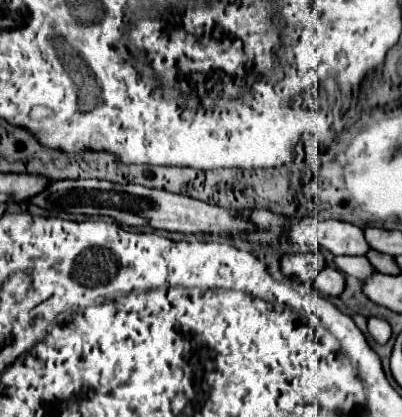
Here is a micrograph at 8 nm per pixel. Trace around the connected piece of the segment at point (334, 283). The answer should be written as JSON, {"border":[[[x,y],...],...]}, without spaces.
{"border":[[[326,267],[326,269],[320,271],[320,275],[316,277],[316,283],[314,283],[314,285],[316,285],[316,289],[318,289],[320,293],[330,295],[330,297],[338,297],[338,295],[342,295],[346,281],[344,281],[344,275],[340,275],[338,269]]]}

